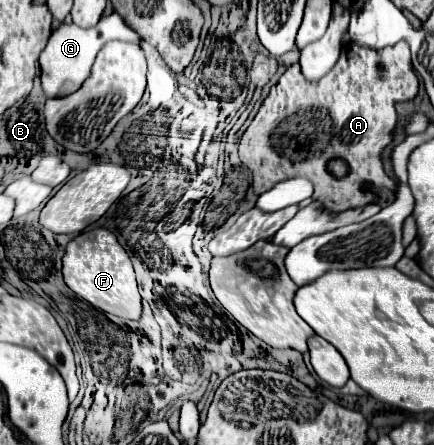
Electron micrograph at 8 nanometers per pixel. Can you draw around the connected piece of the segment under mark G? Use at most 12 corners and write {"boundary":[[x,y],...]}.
{"boundary":[[120,19],[62,23],[40,53],[46,97],[78,91],[110,39],[140,43]]}

